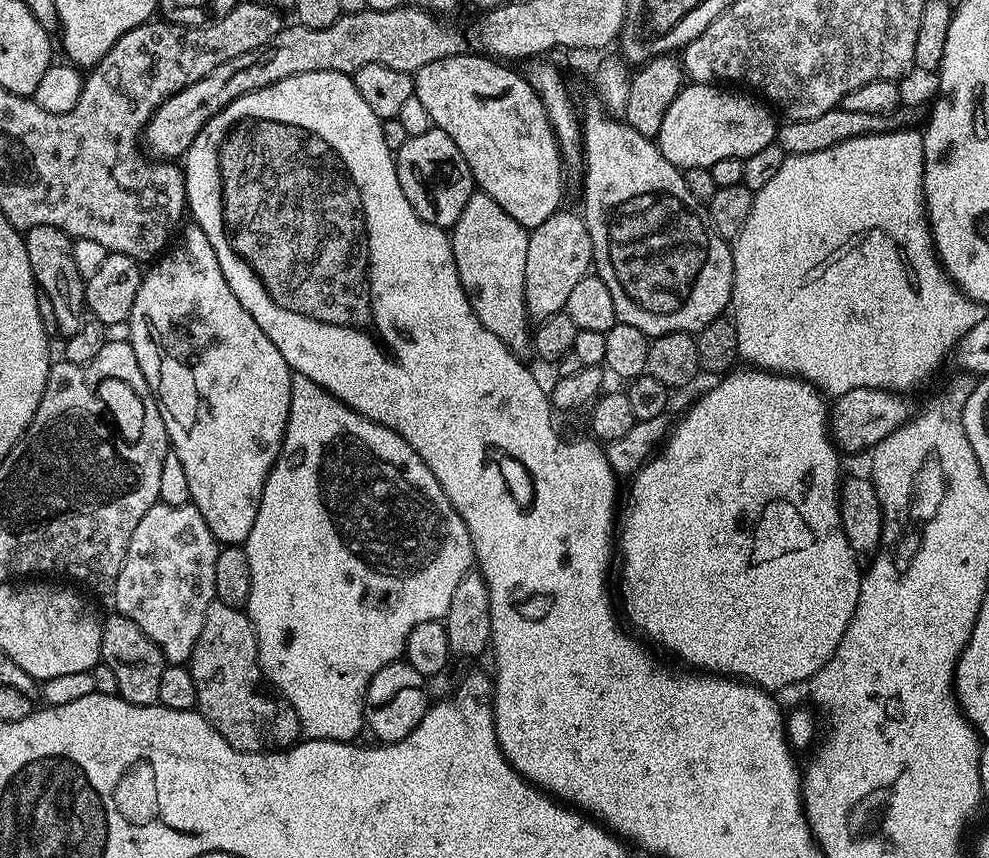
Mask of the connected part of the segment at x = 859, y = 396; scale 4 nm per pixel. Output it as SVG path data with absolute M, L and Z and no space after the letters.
M855 388L835 397L830 408L830 436L841 453L864 452L880 444L887 436L894 434L903 424L911 420L914 407L907 395L889 392L886 388Z

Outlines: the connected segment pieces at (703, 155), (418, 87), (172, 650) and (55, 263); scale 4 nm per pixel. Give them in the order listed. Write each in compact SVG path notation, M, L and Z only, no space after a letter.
M688 82L674 102L670 102L670 110L666 110L666 118L662 118L662 130L654 139L660 145L660 153L681 170L712 168L714 162L722 162L722 158L745 161L750 154L758 154L758 150L777 139L778 120L772 117L771 111L763 99L747 91Z
M475 54L442 58L417 70L414 95L426 106L431 123L450 134L454 146L462 150L462 158L466 158L470 166L475 187L489 195L514 221L531 230L542 226L550 214L561 211L566 169L540 96L528 85L527 79L512 68L515 67L499 59Z
M157 502L142 514L142 522L130 537L126 562L114 585L115 611L130 618L162 650L167 663L187 665L191 661L208 605L216 599L214 562L218 562L220 550L206 518L191 502L182 506Z
M34 226L23 233L23 238L37 289L46 293L54 306L54 318L58 318L56 332L62 334L61 337L70 337L74 334L74 330L80 328L82 317L86 312L85 280L78 274L78 266L74 266L73 237L58 230L58 226Z

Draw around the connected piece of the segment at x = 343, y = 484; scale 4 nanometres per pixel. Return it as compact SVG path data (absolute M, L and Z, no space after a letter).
M293 375L292 378L292 401L284 445L280 448L280 456L264 487L258 506L258 518L254 518L254 530L250 530L242 547L246 550L246 558L250 558L250 598L246 611L256 631L260 671L263 679L281 696L286 697L290 706L294 706L301 733L309 740L352 742L357 739L360 728L362 732L365 727L364 699L374 674L378 674L382 666L397 663L403 657L410 630L414 630L418 622L443 621L446 610L450 610L450 598L454 598L458 582L462 582L462 578L474 564L472 539L466 522L458 514L458 510L454 510L438 478L430 474L430 466L422 462L414 446L410 446L406 438L382 426L377 420L366 418L353 408L347 408L337 396L331 396L322 386L310 382L310 378L298 375Z

